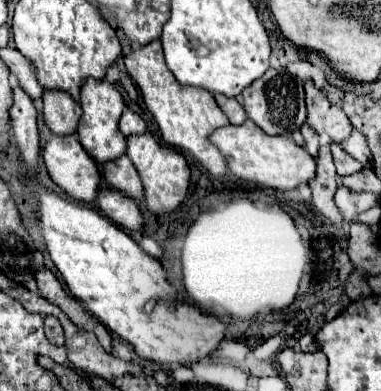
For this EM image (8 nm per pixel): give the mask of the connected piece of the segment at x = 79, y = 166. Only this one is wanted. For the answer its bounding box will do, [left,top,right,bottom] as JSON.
[43,134,101,202]

